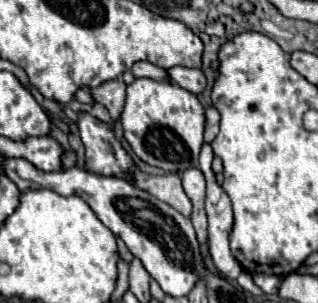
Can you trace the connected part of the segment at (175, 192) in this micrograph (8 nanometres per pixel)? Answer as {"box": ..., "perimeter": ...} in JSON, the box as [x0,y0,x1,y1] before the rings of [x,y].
{"box":[134,172,192,216],"perimeter":[[[138,172],[134,178],[136,186],[150,192],[152,196],[156,196],[158,200],[170,204],[172,208],[176,208],[180,214],[190,216],[192,214],[192,202],[190,198],[184,194],[182,184],[180,184],[180,176],[178,174],[164,174],[164,176],[150,176],[144,172]]]}

